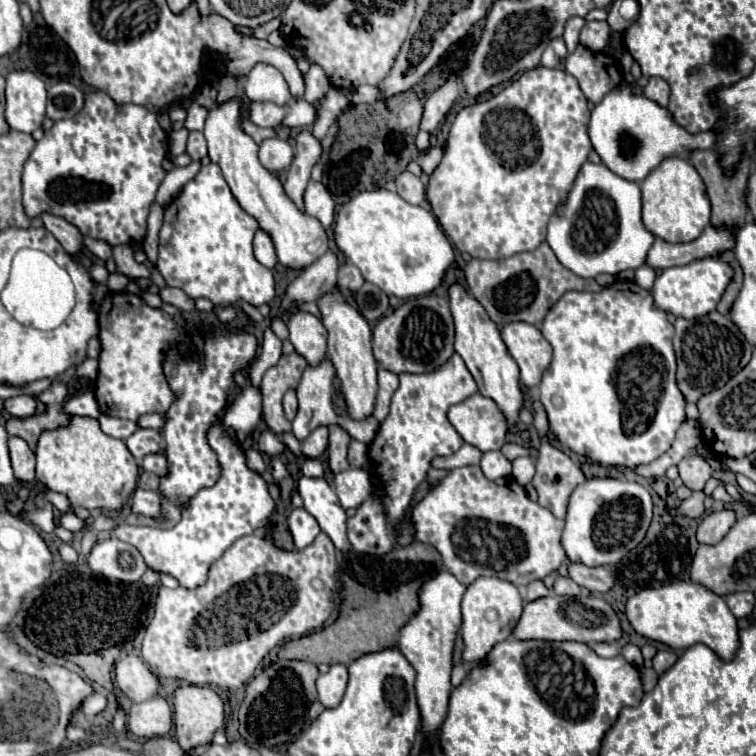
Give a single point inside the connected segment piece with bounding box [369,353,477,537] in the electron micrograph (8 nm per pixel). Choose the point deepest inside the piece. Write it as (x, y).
(417, 430)

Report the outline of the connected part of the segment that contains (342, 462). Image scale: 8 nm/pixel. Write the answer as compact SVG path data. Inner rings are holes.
M329 425L329 467L333 473L349 469L347 447L351 435L341 425Z

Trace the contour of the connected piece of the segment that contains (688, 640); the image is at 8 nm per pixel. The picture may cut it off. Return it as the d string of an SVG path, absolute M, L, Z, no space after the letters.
M679 581L659 589L643 589L627 601L625 613L639 635L665 643L671 649L689 649L691 645L703 643L715 651L721 661L731 661L739 647L739 627L735 615L727 609L721 595L699 583Z

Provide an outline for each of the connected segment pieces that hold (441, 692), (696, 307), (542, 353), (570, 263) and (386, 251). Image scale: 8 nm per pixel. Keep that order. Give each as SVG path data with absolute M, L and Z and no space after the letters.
M441 571L427 583L419 593L421 609L419 613L401 629L399 633L399 651L417 671L417 701L421 709L421 721L425 733L435 733L435 729L443 723L449 707L451 695L451 657L453 657L453 641L461 627L461 599L465 595L465 585L461 585L449 571Z
M707 257L707 259L699 259L693 261L689 265L683 267L671 267L671 269L663 269L657 279L655 285L651 289L655 305L667 313L673 313L675 317L685 317L685 319L695 319L701 315L707 315L711 311L715 311L723 291L727 289L727 285L731 283L735 271L729 263L715 259L715 257Z
M515 321L503 327L503 343L521 371L521 383L527 387L539 385L543 371L551 361L551 345L541 331L525 321Z
M585 163L567 197L561 215L551 217L547 243L559 263L583 279L601 273L617 275L627 269L639 269L655 235L641 221L641 189L637 183L611 173L603 163Z
M387 189L363 191L341 207L335 219L335 243L361 269L365 281L399 299L435 291L455 261L435 215L423 207L407 205L397 193Z

